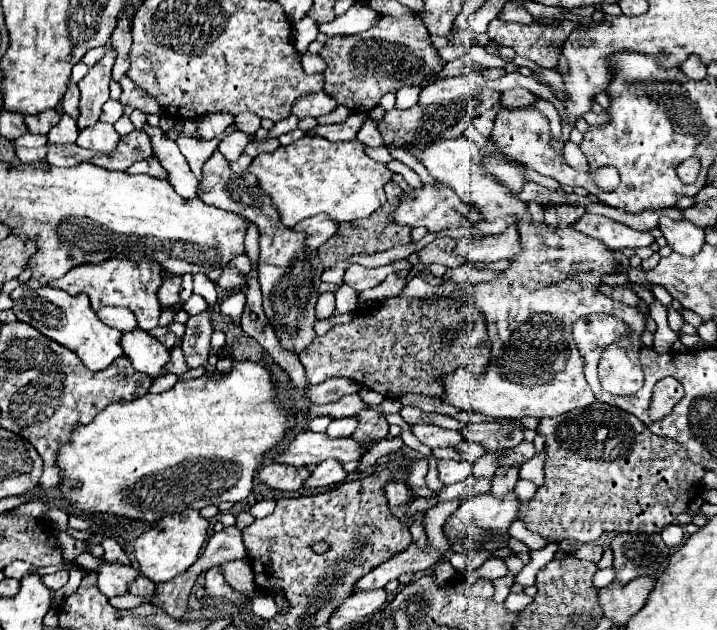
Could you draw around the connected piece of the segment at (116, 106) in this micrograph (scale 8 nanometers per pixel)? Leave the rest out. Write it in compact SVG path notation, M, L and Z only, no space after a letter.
M107 101L107 103L103 105L101 121L105 121L105 123L115 123L121 115L123 115L123 105L121 105L119 101Z

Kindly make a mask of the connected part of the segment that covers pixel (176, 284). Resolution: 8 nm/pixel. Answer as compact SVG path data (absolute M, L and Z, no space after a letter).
M165 273L163 275L163 283L157 289L157 297L159 297L161 311L165 311L165 309L173 309L175 313L181 311L183 301L179 299L179 293L181 293L181 275Z

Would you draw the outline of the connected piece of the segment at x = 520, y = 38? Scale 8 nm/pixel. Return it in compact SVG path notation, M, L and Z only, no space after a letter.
M561 21L559 25L521 25L521 23L489 23L487 35L491 41L503 47L513 47L517 55L527 57L535 61L543 69L555 69L559 63L559 53L569 37L569 33L577 27L579 23L571 21Z

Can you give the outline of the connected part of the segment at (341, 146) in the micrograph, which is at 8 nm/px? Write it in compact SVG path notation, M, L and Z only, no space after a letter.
M303 135L287 147L259 153L247 169L259 177L259 185L275 201L281 221L295 227L299 221L317 213L327 213L337 223L369 217L385 203L383 185L391 179L387 165L373 161L361 141L331 143L321 135Z

